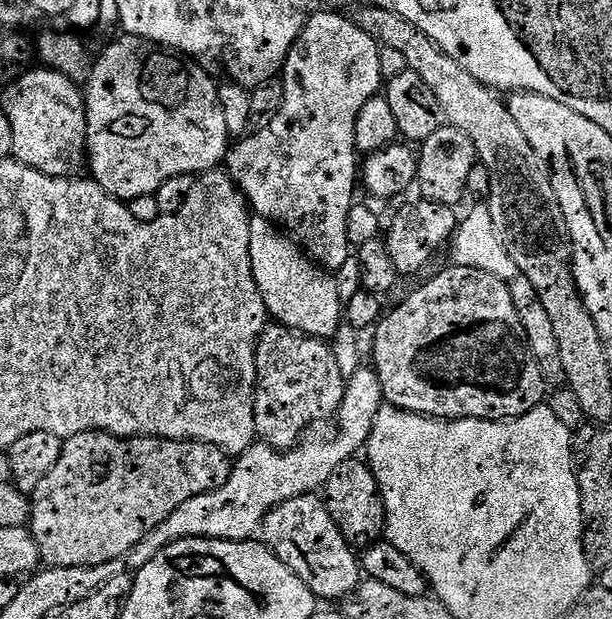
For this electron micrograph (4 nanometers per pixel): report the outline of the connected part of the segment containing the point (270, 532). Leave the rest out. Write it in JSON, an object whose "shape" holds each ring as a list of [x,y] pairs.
{"shape":[[[306,493],[297,499],[289,499],[285,504],[278,505],[267,513],[261,526],[261,541],[281,559],[281,563],[288,565],[300,579],[307,584],[309,591],[315,593],[316,598],[338,602],[344,597],[351,596],[361,580],[361,561],[356,550],[343,538],[343,533],[333,523],[327,510],[327,502],[322,496]]]}

